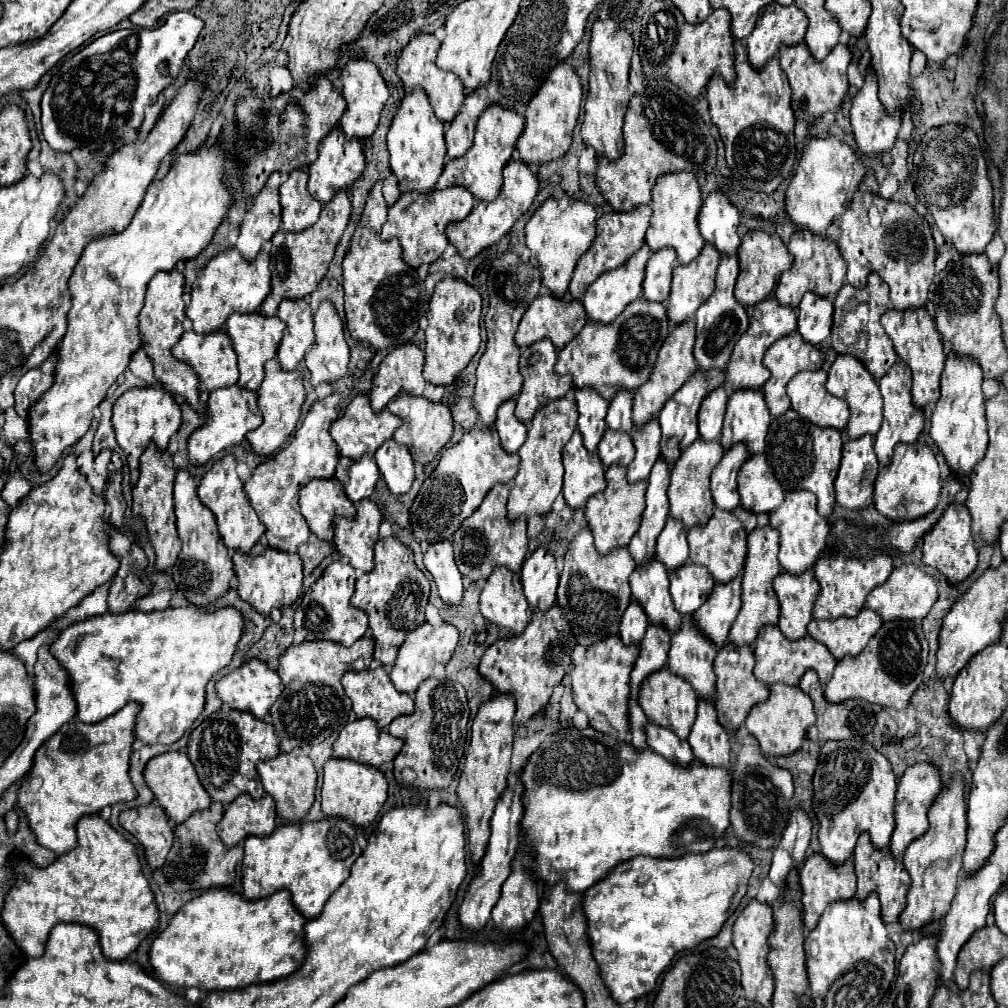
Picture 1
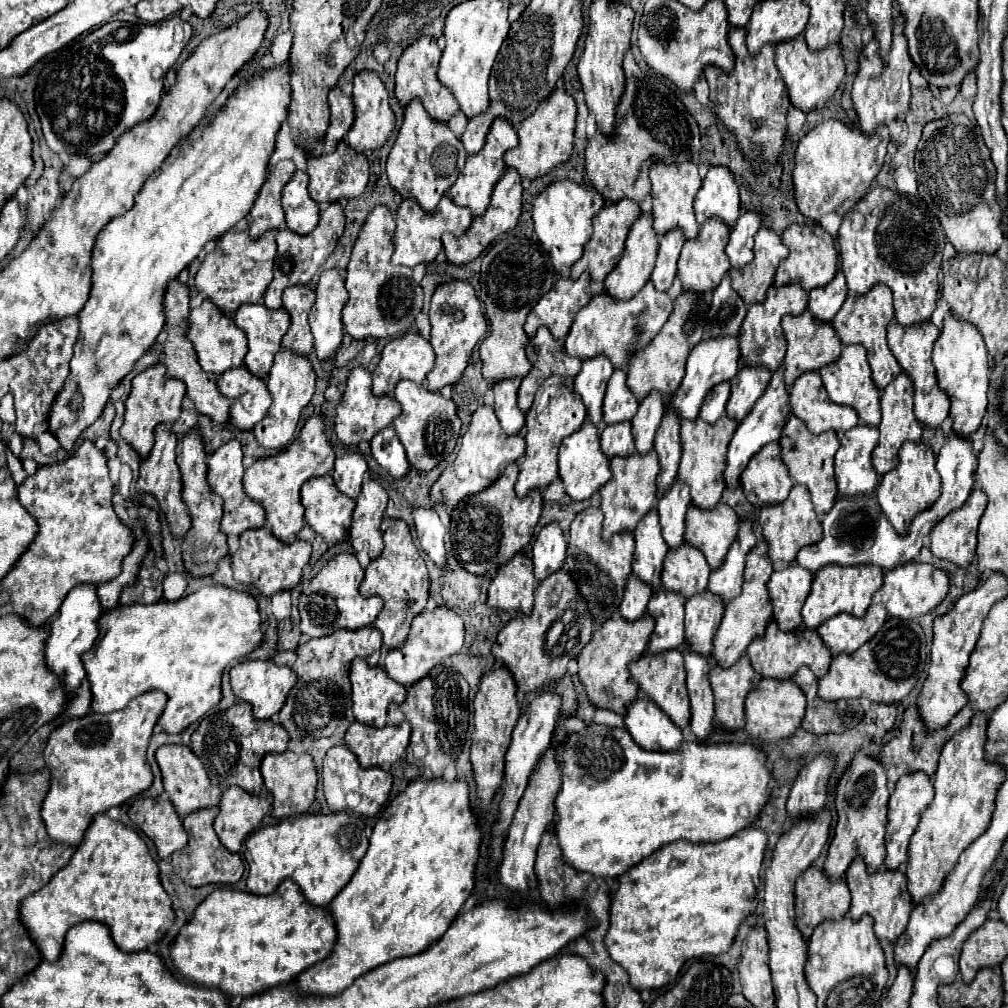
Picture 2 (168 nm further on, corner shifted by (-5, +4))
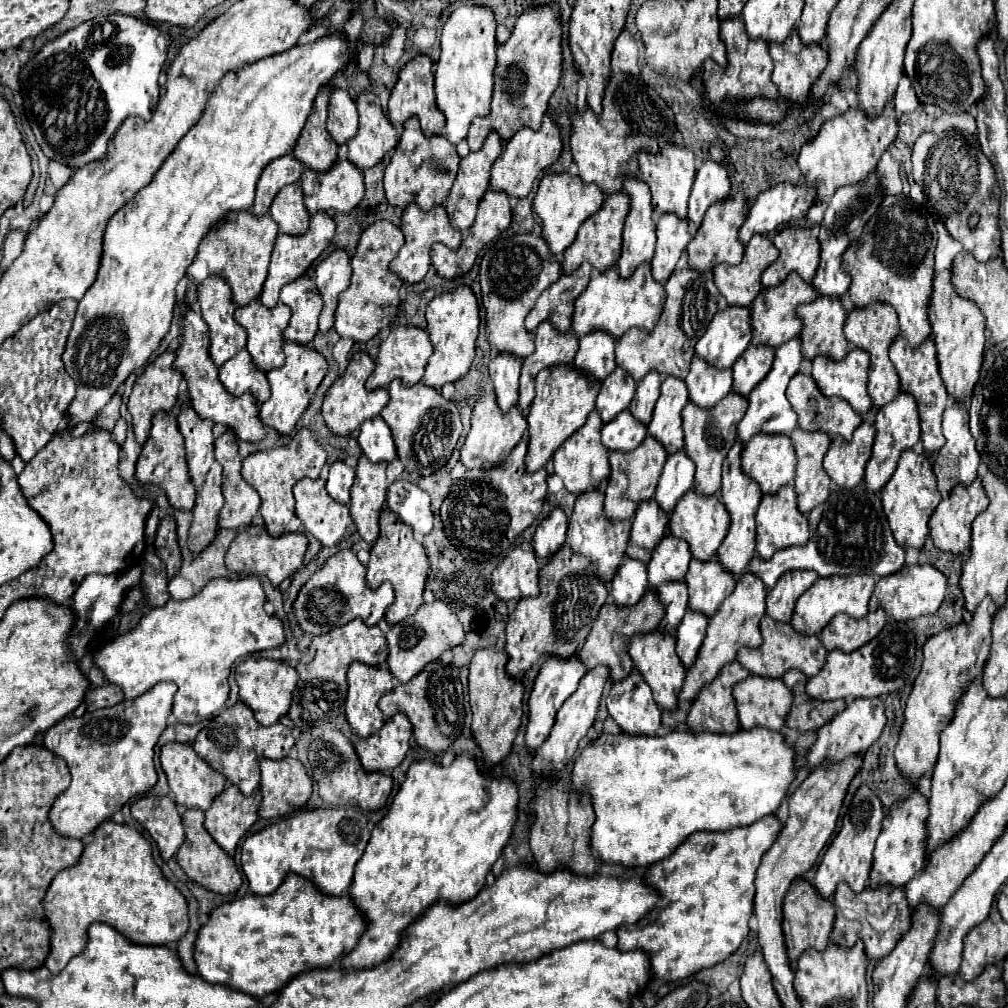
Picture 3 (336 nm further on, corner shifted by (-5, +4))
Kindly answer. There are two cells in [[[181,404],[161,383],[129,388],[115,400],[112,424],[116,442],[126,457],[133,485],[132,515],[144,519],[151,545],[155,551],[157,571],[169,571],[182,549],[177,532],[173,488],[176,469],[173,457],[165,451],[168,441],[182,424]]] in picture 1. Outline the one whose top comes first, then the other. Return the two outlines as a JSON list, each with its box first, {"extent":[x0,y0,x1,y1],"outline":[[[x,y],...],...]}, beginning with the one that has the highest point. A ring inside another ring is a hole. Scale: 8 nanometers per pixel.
[{"extent":[112,383,183,485],"outline":[[[161,383],[129,388],[115,400],[113,405],[112,424],[116,442],[126,457],[130,468],[131,484],[135,485],[140,474],[140,455],[143,454],[148,443],[155,443],[159,451],[165,451],[168,441],[182,424],[183,414],[181,404],[176,402],[172,392],[165,390]]]},{"extent":[132,443,182,571],"outline":[[[155,443],[140,455],[140,474],[133,485],[132,515],[144,519],[151,545],[155,551],[155,568],[157,571],[169,571],[176,563],[182,549],[180,535],[177,532],[176,515],[174,510],[173,488],[176,479],[176,469],[173,457],[167,451],[159,451]]]}]

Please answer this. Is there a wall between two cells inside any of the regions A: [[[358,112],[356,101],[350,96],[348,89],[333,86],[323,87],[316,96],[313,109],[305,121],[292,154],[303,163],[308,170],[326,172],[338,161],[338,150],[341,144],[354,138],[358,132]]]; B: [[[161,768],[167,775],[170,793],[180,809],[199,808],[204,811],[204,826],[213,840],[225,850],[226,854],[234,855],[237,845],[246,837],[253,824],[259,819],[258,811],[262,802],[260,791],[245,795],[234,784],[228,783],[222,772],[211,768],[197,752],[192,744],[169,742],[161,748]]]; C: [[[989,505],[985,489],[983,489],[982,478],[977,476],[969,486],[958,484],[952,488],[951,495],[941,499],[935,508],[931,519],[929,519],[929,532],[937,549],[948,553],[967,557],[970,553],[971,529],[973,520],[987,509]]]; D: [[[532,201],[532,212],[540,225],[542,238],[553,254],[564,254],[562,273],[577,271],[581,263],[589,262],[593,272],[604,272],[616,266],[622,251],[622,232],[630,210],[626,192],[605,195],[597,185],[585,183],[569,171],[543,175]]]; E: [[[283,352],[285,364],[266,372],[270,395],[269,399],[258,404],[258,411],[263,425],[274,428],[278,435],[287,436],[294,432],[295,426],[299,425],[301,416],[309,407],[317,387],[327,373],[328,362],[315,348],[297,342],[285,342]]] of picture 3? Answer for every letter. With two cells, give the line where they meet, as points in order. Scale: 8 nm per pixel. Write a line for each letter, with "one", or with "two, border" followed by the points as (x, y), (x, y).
A: two, border (333, 87), (327, 100), (325, 130), (339, 146)
B: two, border (228, 783), (212, 798), (209, 807), (204, 811)
C: one
D: two, border (606, 195), (600, 208), (578, 228), (575, 239), (564, 250), (564, 253)
E: one

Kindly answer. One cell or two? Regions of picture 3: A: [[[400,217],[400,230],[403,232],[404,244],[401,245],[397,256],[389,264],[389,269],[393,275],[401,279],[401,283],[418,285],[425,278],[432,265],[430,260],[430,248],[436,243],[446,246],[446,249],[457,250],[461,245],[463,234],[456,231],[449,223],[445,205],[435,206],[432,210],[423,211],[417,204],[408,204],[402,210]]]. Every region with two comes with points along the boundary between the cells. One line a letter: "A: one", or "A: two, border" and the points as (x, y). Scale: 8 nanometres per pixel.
A: one

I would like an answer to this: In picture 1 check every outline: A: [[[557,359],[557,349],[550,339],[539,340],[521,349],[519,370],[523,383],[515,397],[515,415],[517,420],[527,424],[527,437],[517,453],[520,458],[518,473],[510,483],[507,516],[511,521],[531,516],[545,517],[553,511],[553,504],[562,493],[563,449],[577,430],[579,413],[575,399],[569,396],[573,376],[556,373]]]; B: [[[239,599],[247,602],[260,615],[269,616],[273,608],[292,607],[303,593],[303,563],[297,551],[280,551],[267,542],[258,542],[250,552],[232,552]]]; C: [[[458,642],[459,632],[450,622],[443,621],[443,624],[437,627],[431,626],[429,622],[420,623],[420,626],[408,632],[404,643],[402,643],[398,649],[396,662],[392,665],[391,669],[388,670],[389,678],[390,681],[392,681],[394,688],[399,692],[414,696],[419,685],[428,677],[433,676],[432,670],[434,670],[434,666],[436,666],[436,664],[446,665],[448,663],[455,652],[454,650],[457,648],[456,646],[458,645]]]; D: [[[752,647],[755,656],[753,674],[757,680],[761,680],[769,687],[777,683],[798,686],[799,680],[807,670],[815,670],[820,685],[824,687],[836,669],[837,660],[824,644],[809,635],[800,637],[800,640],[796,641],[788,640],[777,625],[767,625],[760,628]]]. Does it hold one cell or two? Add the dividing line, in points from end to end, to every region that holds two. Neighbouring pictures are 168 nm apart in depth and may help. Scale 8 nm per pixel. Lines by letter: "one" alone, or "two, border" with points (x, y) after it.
A: two, border (568, 396), (551, 399), (542, 405), (527, 424)
B: one
C: one
D: one

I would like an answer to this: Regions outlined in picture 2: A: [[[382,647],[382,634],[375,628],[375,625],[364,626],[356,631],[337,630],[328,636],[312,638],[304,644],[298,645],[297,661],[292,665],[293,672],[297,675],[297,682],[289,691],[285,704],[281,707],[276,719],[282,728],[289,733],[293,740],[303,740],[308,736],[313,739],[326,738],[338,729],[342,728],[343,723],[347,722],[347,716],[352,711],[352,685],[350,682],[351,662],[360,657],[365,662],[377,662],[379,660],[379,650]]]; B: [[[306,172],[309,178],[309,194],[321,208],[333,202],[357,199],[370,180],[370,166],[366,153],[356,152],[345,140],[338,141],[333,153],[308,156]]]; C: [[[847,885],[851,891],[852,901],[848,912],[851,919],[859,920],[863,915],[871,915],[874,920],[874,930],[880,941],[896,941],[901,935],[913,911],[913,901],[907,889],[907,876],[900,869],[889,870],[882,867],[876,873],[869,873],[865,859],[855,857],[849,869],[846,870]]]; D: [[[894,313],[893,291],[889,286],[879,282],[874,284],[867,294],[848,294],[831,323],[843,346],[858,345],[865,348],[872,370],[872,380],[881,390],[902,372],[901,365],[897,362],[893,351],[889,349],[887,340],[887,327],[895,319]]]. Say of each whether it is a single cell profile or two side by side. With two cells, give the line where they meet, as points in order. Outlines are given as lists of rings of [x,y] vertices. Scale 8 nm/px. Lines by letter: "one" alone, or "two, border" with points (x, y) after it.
A: one
B: one
C: one
D: one

